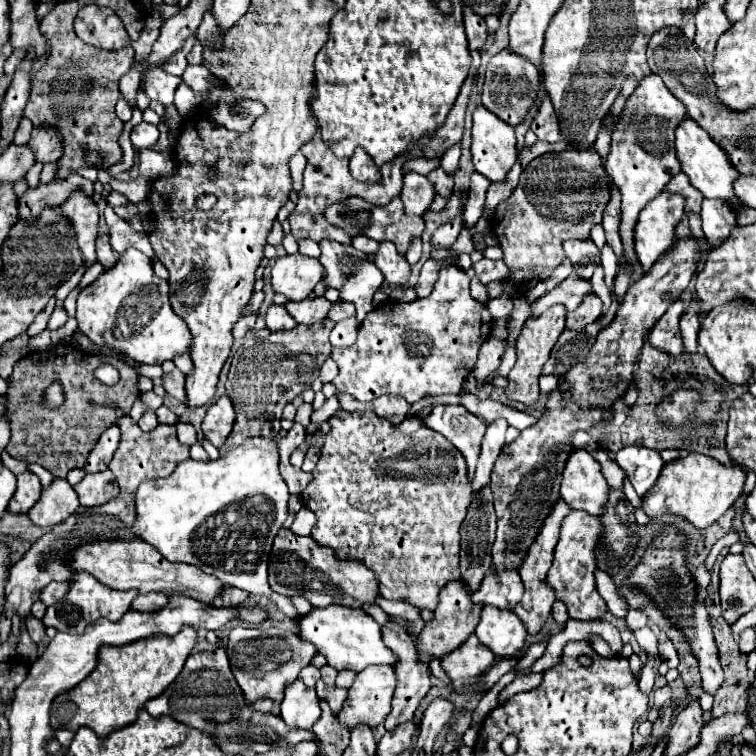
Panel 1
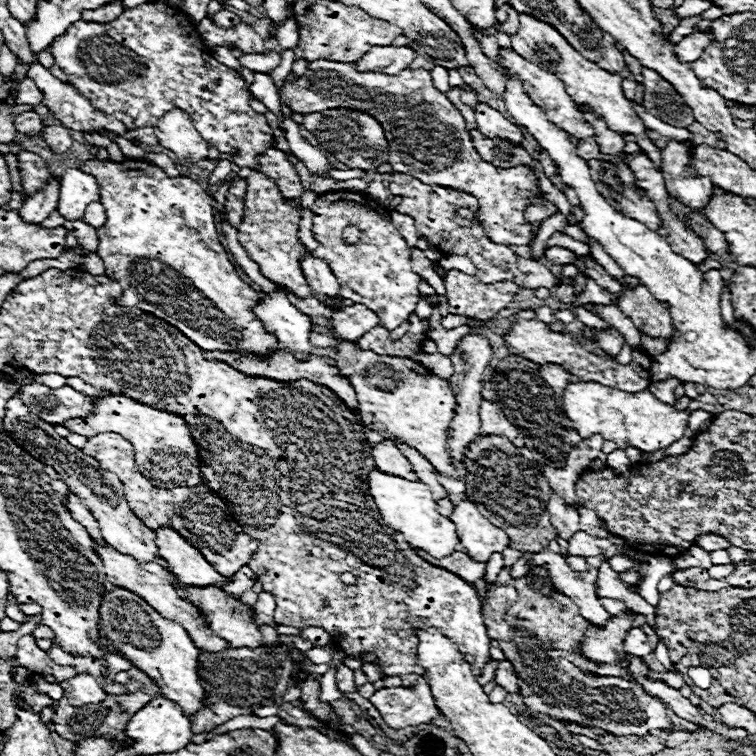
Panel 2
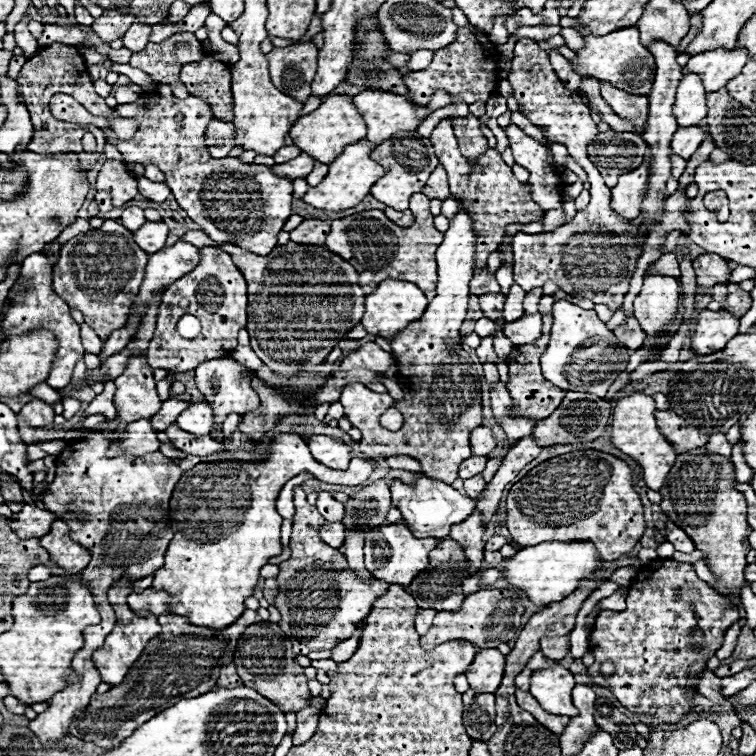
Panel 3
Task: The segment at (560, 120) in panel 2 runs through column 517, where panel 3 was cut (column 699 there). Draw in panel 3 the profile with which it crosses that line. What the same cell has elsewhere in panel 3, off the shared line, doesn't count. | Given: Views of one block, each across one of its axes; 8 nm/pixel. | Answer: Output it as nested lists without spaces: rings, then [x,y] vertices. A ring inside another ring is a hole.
[[[714,48],[692,56],[684,66],[684,72],[696,72],[702,78],[706,92],[716,92],[716,88],[724,88],[728,80],[736,78],[746,62],[748,62],[746,48],[734,50]]]

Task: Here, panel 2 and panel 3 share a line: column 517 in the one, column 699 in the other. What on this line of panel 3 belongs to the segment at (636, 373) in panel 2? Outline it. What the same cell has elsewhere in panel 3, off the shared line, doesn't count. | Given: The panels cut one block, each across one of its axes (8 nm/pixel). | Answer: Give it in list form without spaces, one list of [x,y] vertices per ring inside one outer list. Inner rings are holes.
[[[704,310],[698,314],[698,322],[692,336],[692,348],[696,354],[712,354],[726,348],[728,340],[736,336],[736,318],[728,310]]]

